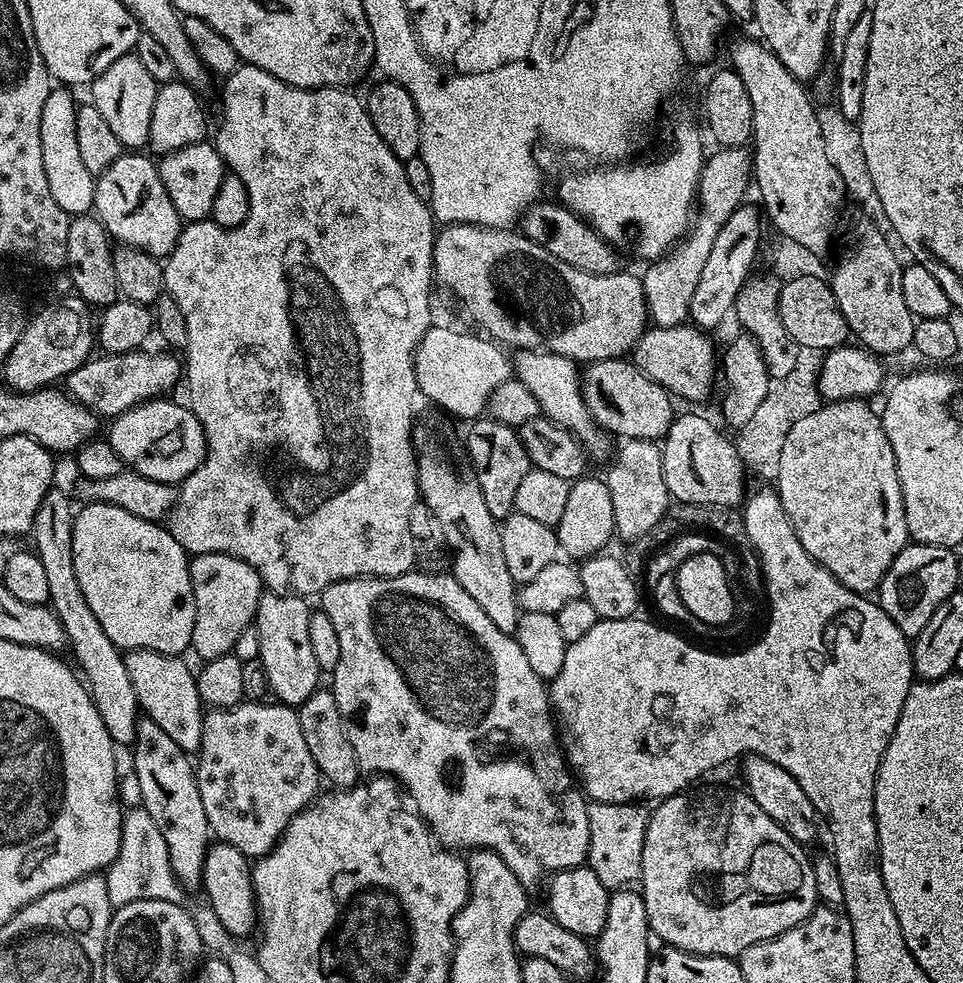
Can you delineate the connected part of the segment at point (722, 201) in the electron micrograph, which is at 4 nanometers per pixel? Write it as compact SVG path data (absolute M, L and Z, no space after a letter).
M747 147L743 148L720 148L716 150L716 153L709 155L704 162L704 169L700 172L700 181L698 182L698 186L696 187L696 204L698 207L695 209L692 223L686 233L686 235L669 251L667 254L660 257L658 260L651 261L647 265L648 268L645 272L642 272L642 279L644 281L644 293L646 294L646 306L648 307L648 319L651 321L655 327L658 328L673 328L674 326L678 326L679 324L685 323L689 319L688 311L690 310L690 298L694 294L694 289L698 287L698 278L702 274L702 270L706 263L706 257L710 255L711 248L714 247L714 238L718 238L718 230L722 230L722 226L726 223L726 218L730 218L730 214L734 214L734 210L737 206L742 203L745 203L746 196L744 196L744 191L747 188L750 188L750 181L753 179L754 173L752 170L752 152L749 151Z

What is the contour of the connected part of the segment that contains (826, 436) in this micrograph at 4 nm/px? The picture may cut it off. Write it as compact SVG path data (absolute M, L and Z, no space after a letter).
M864 400L824 402L810 414L806 414L806 418L794 422L790 434L786 434L786 442L782 446L782 458L780 458L778 465L778 474L774 481L775 490L780 495L786 514L794 526L794 534L798 534L798 542L802 542L802 546L806 546L806 554L810 554L810 558L814 558L826 570L830 570L830 574L834 574L834 578L838 578L838 582L842 582L842 586L861 594L872 594L879 589L886 570L890 570L890 562L894 562L894 558L898 558L900 551L910 542L894 450L884 433L883 419L878 415L877 409L875 412L868 404L871 403Z

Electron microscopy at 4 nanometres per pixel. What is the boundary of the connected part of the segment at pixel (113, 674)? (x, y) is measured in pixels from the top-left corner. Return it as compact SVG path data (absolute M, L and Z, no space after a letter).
M59 486L48 489L46 498L42 498L42 506L38 506L38 514L32 523L30 539L36 556L42 558L42 566L46 570L50 589L50 607L52 613L62 622L67 647L72 647L75 663L80 663L79 671L82 679L92 694L92 701L102 714L102 722L117 745L131 746L136 742L136 725L141 719L138 694L134 694L134 682L130 682L130 674L126 674L126 662L121 649L110 642L106 630L102 630L94 610L90 610L86 597L82 594L82 586L78 586L78 574L74 574L74 558L72 557L72 522L74 507L68 496Z

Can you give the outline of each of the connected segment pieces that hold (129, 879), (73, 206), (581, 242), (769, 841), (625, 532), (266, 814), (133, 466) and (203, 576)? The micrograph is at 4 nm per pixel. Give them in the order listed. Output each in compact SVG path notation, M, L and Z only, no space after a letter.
M135 807L124 812L120 849L114 862L108 865L104 876L113 909L126 906L135 900L169 900L180 904L186 892L170 866L166 838L162 838L162 830L158 830L154 818L150 818L144 807Z
M53 87L46 98L46 106L42 106L42 166L46 166L46 182L50 182L50 194L54 194L54 202L58 202L58 206L62 206L69 217L74 217L93 211L96 182L90 170L86 170L82 154L78 151L78 100L68 92L71 91L67 87Z
M537 202L532 207L524 211L522 219L519 221L519 231L530 242L550 250L554 258L574 266L578 270L586 270L586 274L610 274L621 267L621 253L613 248L607 240L602 239L595 230L573 215L563 204L553 202L553 204L544 204Z
M716 788L713 792L692 791L664 797L651 809L648 817L645 844L642 846L641 874L638 879L646 902L648 927L664 940L665 945L680 948L683 952L693 952L699 956L738 958L750 946L781 936L786 930L798 926L807 916L811 916L816 911L818 897L814 886L812 862L809 853L804 853L807 852L805 845L799 844L789 832L782 830L782 826L778 826L778 822L774 822L774 818L770 818L770 814L766 814L766 810L762 810L762 806L758 806L758 802L754 802L754 798L750 798L747 791L735 792L732 788Z
M624 440L621 445L604 481L613 503L615 533L626 540L636 540L654 529L667 515L671 496L662 471L661 447L651 440Z
M241 702L232 708L205 711L202 742L194 764L198 794L202 794L202 810L206 810L211 835L249 858L259 858L272 851L288 823L316 799L322 785L318 766L310 758L310 746L306 746L302 735L299 711L279 702L260 703L264 702Z
M157 398L145 404L136 404L115 417L106 439L131 471L154 478L154 482L179 485L204 461L208 443L192 409L168 399L172 398Z
M230 554L192 556L188 569L196 607L191 651L196 651L204 662L227 656L242 630L253 627L262 591L260 575L244 560Z

